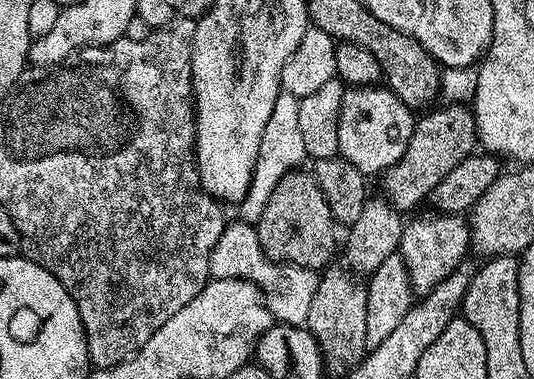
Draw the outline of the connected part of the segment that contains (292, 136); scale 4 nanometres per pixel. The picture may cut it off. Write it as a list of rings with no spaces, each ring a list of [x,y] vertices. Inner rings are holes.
[[[279,91],[276,98],[276,106],[272,110],[272,118],[268,118],[268,126],[264,126],[264,138],[260,138],[260,154],[256,158],[256,166],[252,174],[252,182],[246,191],[246,197],[237,205],[238,212],[243,221],[256,222],[268,206],[268,197],[272,190],[276,190],[276,185],[280,183],[280,178],[284,174],[293,172],[303,167],[302,160],[307,159],[304,150],[304,141],[300,134],[300,106],[299,97]]]

